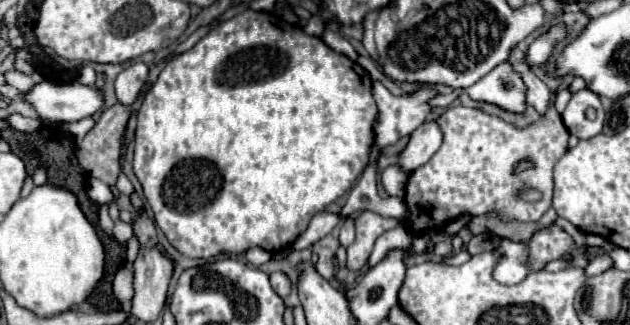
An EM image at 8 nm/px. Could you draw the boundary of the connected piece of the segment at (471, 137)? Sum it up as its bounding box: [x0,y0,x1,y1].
[347,96,569,272]

